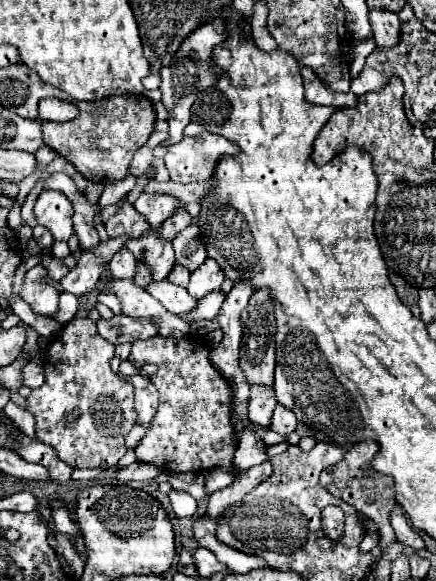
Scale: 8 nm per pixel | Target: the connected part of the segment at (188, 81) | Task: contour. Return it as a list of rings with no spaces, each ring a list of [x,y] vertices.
[[[220,17],[214,21],[208,21],[204,25],[200,25],[198,29],[194,29],[180,45],[180,49],[174,53],[172,61],[160,69],[162,75],[162,83],[160,83],[160,91],[162,91],[162,103],[168,109],[168,125],[170,125],[170,139],[164,145],[172,145],[178,143],[184,135],[184,127],[190,123],[190,107],[192,103],[198,99],[198,95],[216,85],[218,83],[218,67],[212,67],[210,57],[216,45],[220,45],[222,41],[226,41],[226,21],[222,21]]]

